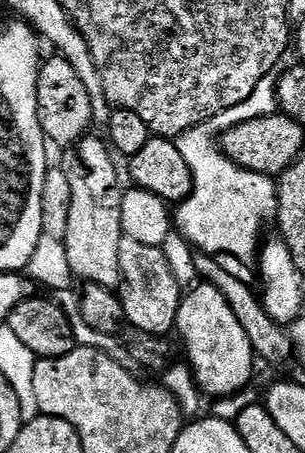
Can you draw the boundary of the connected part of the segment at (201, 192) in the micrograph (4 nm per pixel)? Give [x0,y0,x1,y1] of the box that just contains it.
[175,79,278,262]

